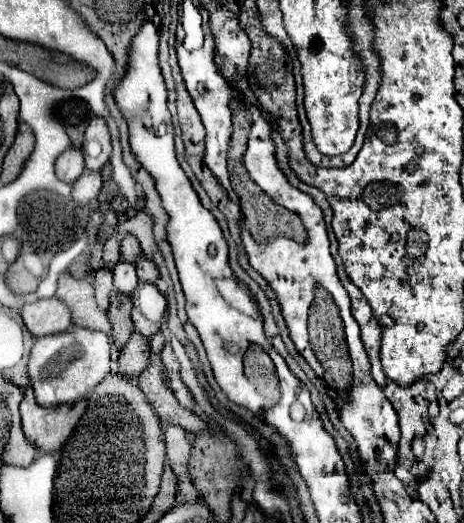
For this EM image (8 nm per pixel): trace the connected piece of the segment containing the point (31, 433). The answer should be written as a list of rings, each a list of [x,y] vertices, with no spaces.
[[[28,386],[24,400],[20,404],[22,428],[30,442],[34,442],[42,452],[58,450],[64,440],[74,430],[76,422],[86,410],[86,400],[76,404],[62,404],[56,408],[44,408],[36,404],[34,390]]]

